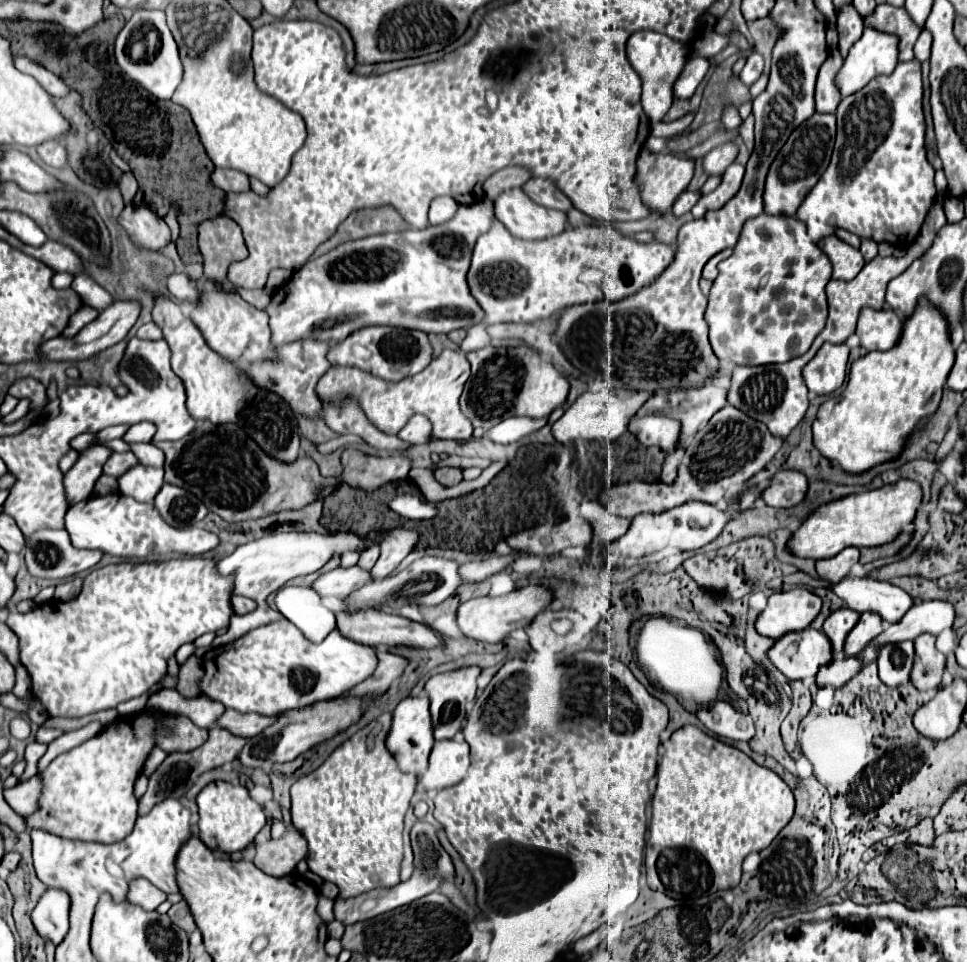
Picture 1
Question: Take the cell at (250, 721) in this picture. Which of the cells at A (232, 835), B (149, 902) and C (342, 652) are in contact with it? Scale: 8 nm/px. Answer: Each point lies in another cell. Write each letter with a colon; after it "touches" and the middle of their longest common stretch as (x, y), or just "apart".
A: apart
B: apart
C: touches (249, 712)

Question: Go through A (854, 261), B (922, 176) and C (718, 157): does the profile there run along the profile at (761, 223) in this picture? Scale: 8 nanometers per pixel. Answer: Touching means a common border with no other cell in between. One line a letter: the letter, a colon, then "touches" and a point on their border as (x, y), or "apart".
A: touches (826, 259)
B: touches (805, 230)
C: apart

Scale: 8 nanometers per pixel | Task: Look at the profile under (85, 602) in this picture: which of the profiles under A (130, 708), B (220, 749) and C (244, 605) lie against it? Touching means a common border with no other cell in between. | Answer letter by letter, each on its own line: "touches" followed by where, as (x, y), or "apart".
A: touches (131, 698)
B: apart
C: touches (231, 604)

